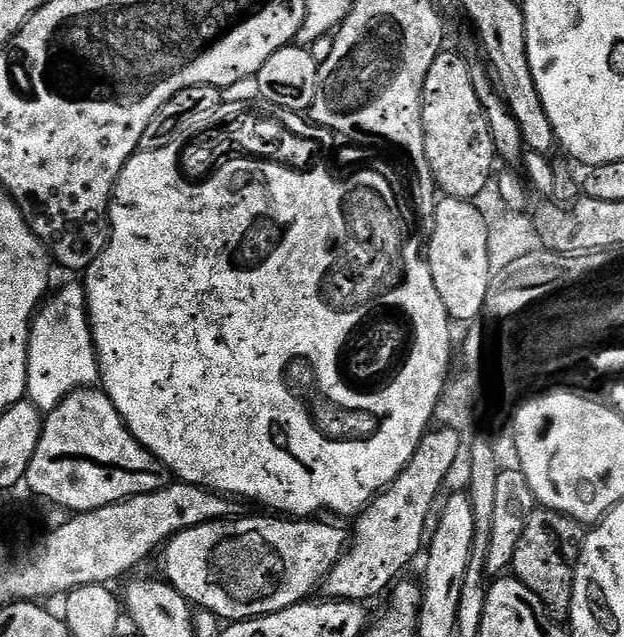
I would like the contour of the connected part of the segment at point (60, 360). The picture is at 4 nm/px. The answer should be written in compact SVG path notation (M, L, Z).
M69 284L52 296L34 315L29 328L26 397L38 411L50 412L70 393L92 387L100 377L93 335L90 334L88 312L85 306L85 289L80 284Z

